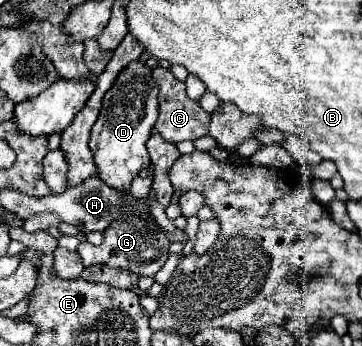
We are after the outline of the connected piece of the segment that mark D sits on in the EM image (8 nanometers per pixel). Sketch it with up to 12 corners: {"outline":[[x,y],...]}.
{"outline":[[141,60],[107,90],[91,132],[99,178],[129,190],[145,142],[159,86]]}

